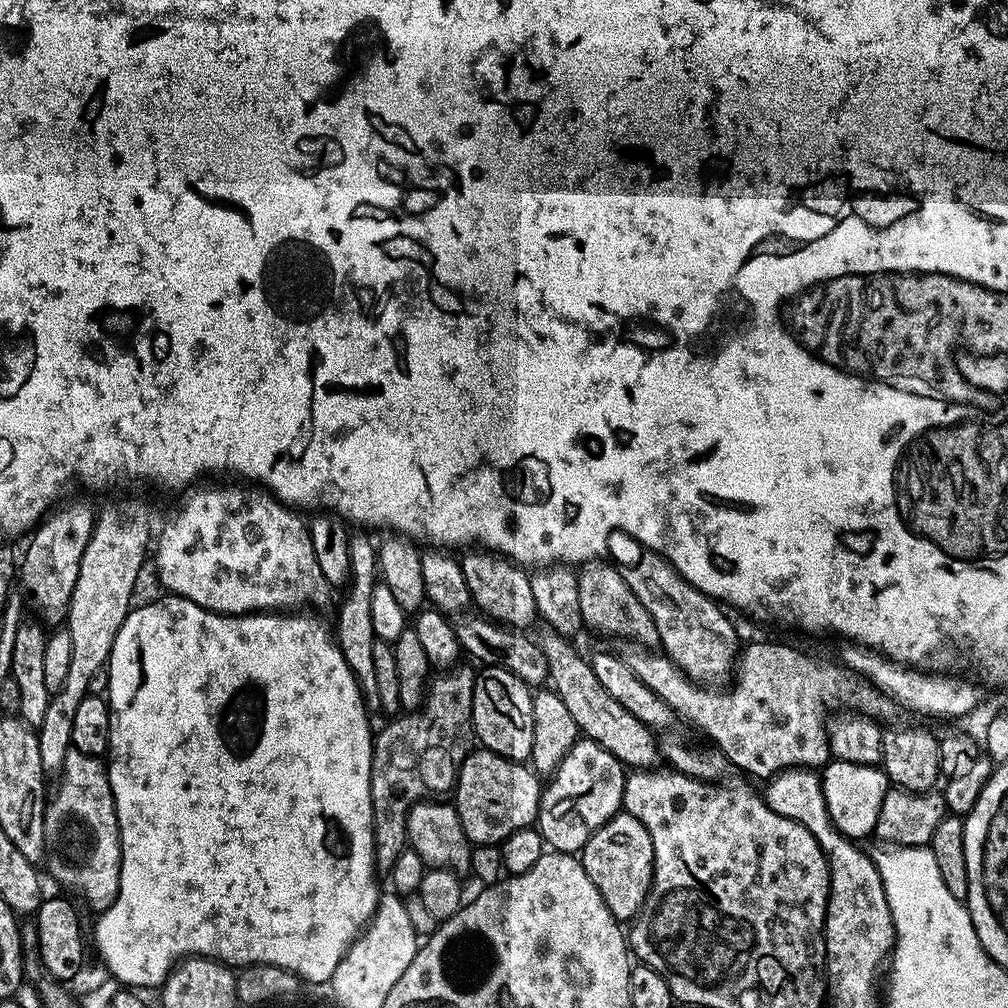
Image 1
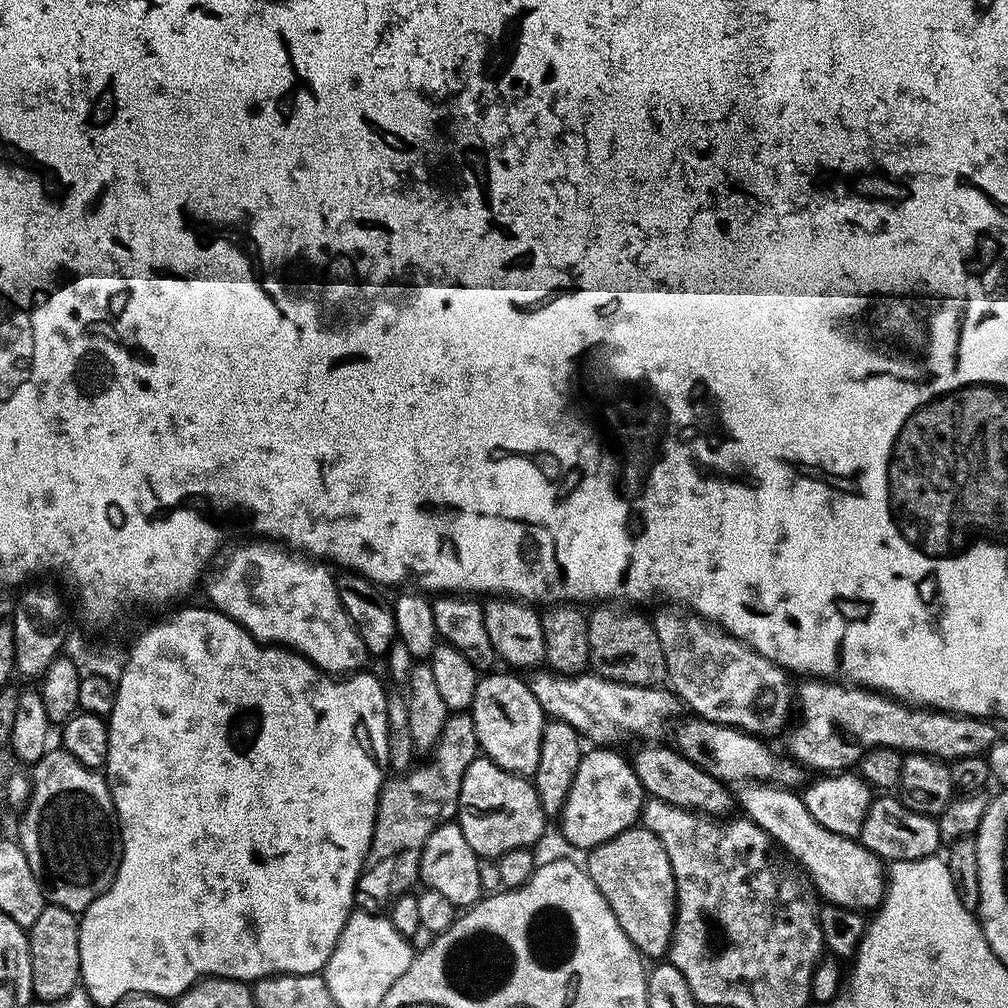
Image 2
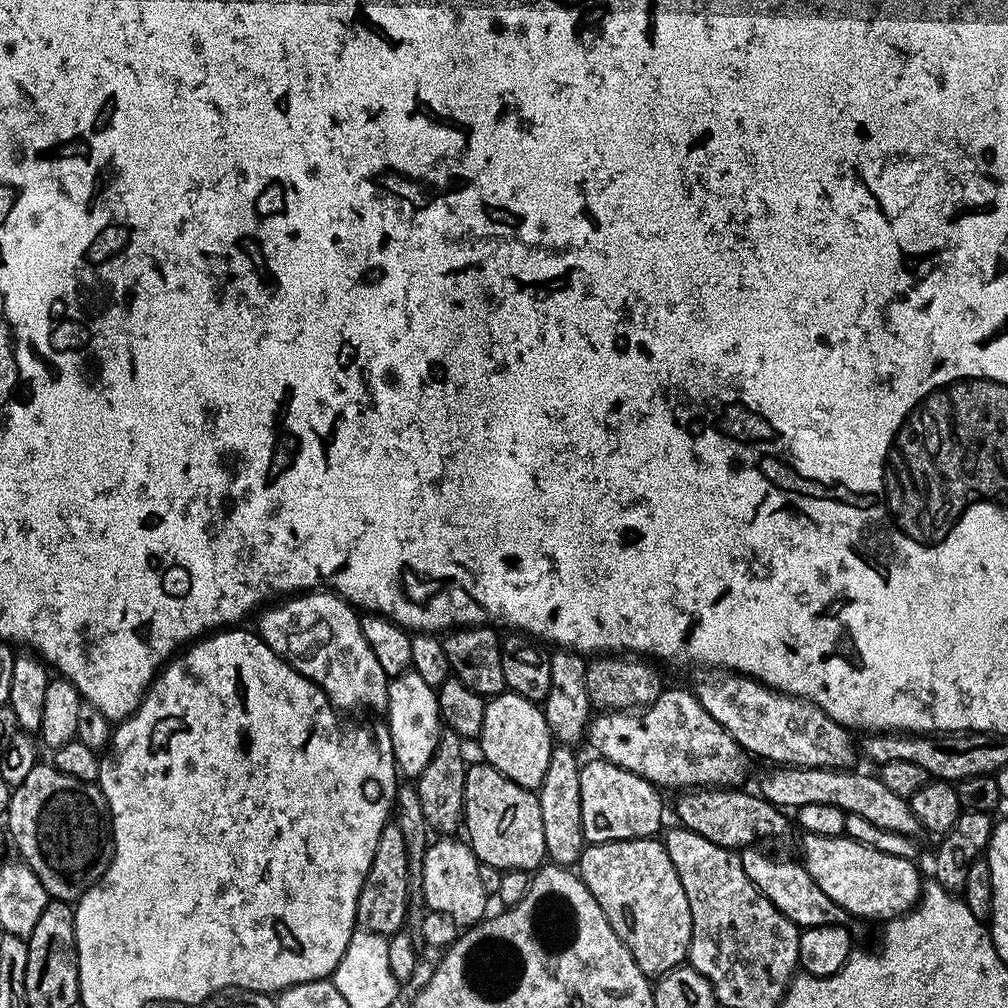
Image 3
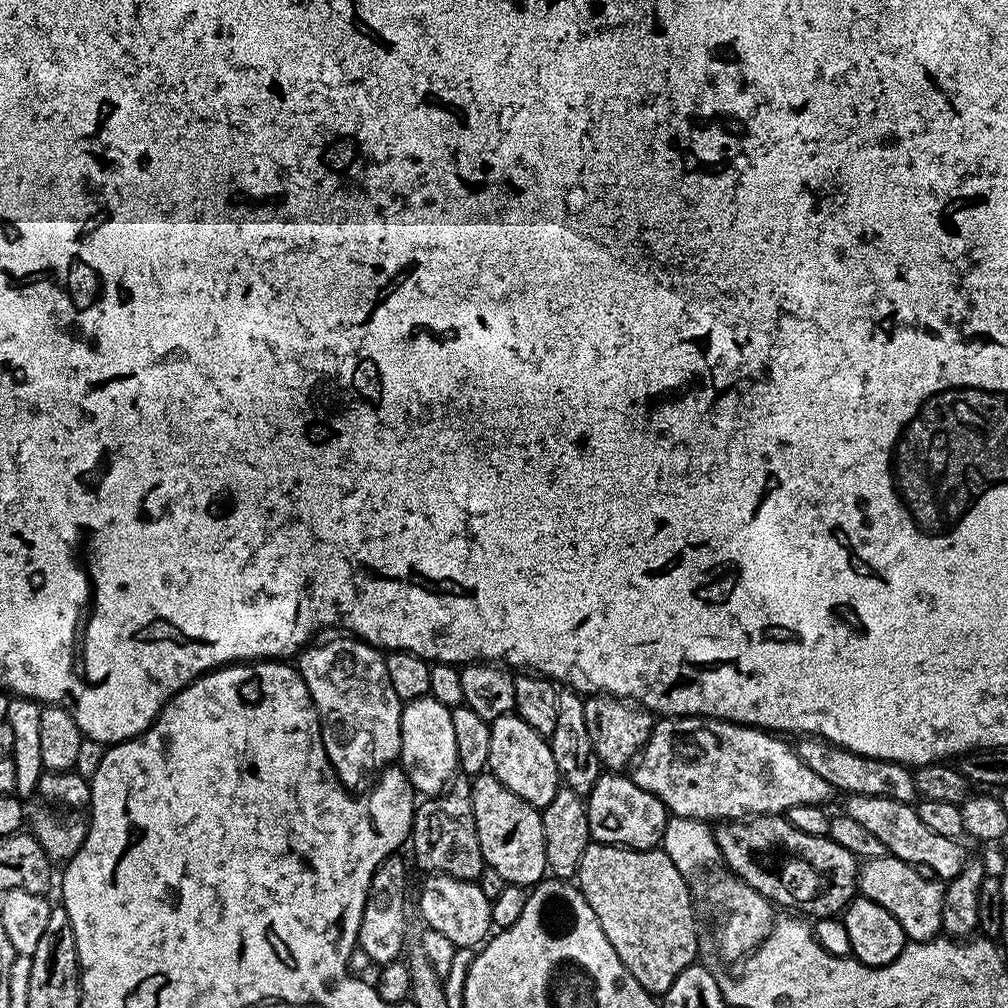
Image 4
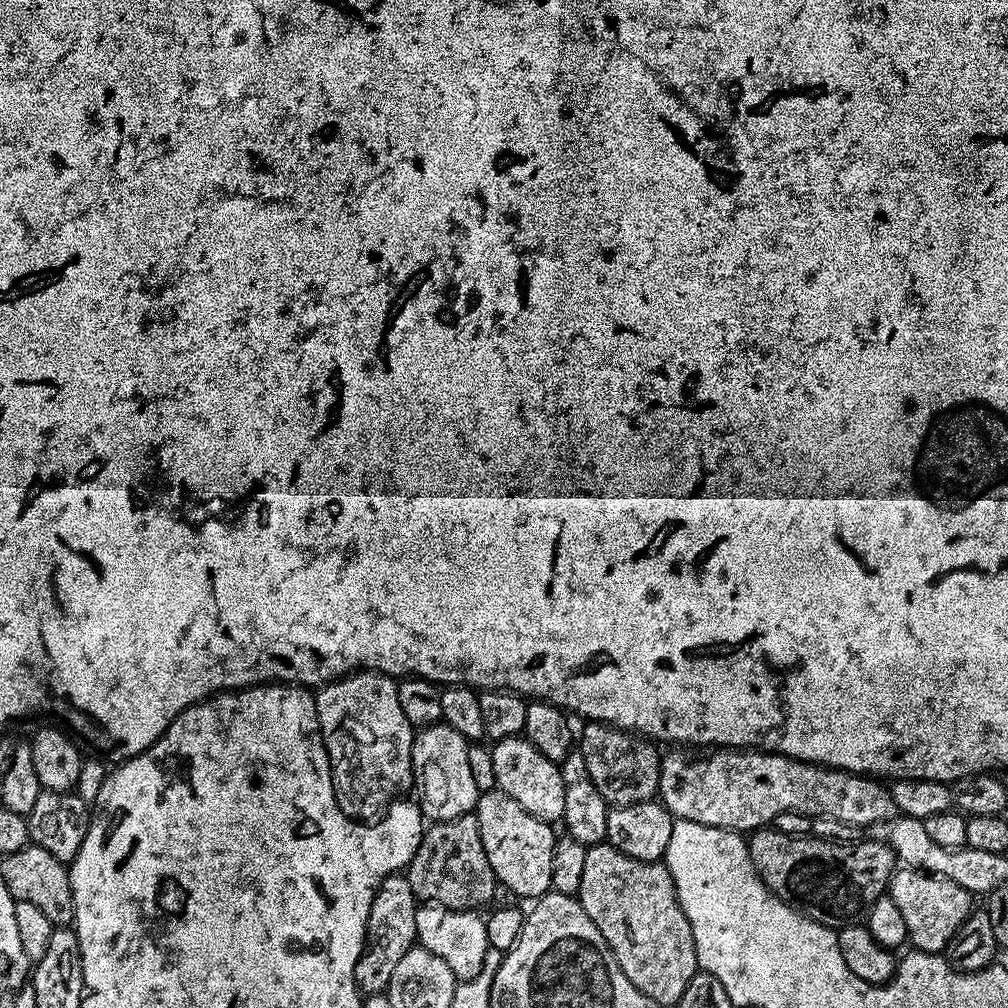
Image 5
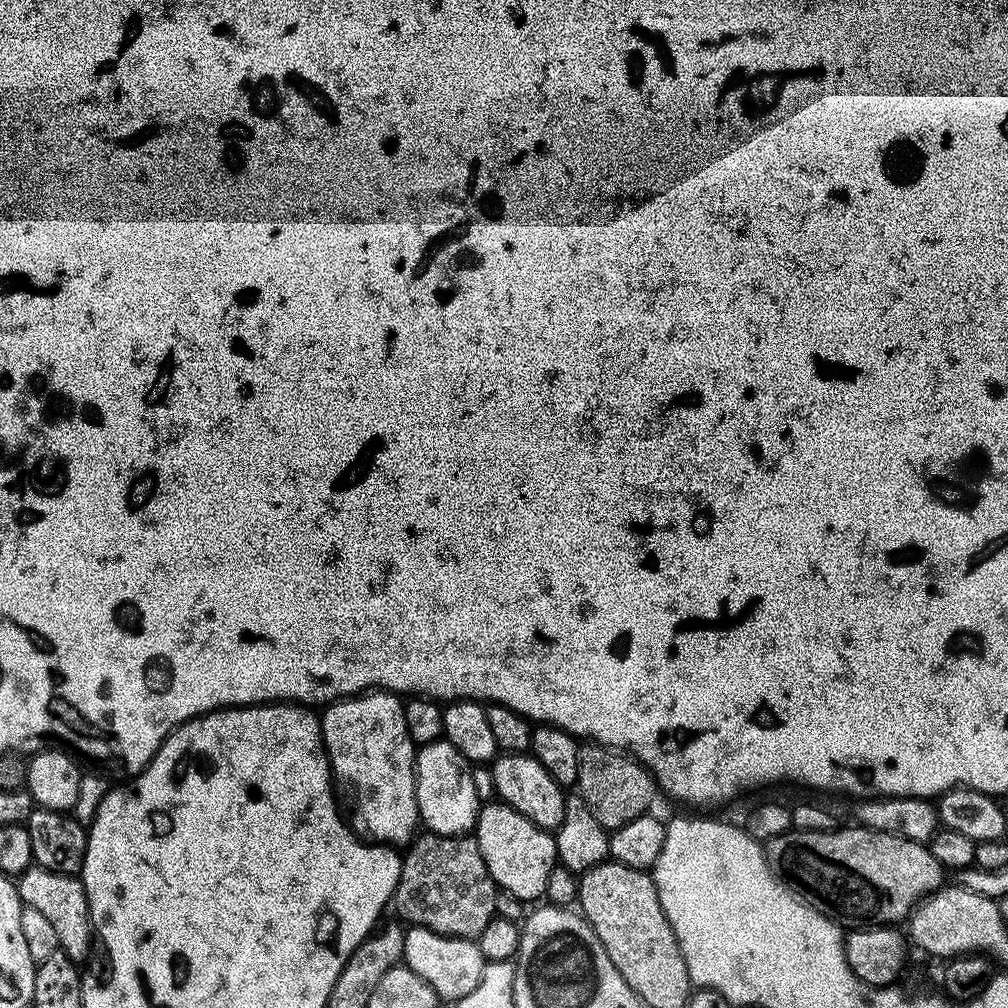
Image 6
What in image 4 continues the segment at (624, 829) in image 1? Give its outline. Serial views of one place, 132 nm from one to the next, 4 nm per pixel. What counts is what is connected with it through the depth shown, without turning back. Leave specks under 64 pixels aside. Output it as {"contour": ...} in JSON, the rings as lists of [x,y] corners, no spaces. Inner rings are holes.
{"contour":[[[590,842],[586,846],[586,854],[582,854],[582,862],[578,873],[580,893],[586,898],[590,910],[594,910],[594,914],[602,926],[602,934],[606,934],[606,938],[610,938],[610,946],[614,946],[614,954],[618,954],[618,958],[622,958],[622,966],[626,966],[626,970],[630,970],[630,974],[634,974],[638,983],[656,998],[663,997],[664,992],[670,990],[670,986],[674,986],[674,980],[678,978],[678,974],[682,974],[682,970],[686,970],[692,964],[697,963],[698,960],[696,951],[700,948],[700,936],[696,933],[696,912],[692,909],[692,892],[688,889],[688,884],[684,880],[687,880],[685,873],[680,872],[678,866],[674,866],[674,862],[670,862],[668,855],[659,847],[641,850],[638,848],[622,848],[614,844]]]}

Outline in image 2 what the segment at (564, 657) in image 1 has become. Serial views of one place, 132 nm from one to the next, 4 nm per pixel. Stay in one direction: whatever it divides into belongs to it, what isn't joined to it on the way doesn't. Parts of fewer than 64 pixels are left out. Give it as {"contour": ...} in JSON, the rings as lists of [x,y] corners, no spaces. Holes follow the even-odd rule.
{"contour":[[[648,742],[645,748],[636,752],[634,767],[636,777],[640,780],[645,793],[649,797],[665,800],[679,808],[691,808],[704,814],[711,814],[716,818],[724,818],[729,815],[728,807],[734,804],[734,800],[728,797],[729,790],[726,784],[716,780],[708,772],[705,772],[699,763],[696,763],[680,754],[675,747],[663,748],[660,742]]]}

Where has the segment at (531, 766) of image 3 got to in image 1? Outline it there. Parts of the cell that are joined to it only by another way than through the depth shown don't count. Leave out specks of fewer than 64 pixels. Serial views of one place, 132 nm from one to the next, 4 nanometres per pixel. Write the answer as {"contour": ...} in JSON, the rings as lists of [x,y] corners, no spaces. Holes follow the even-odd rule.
{"contour":[[[485,667],[477,675],[474,686],[473,726],[475,739],[489,752],[496,752],[507,760],[527,761],[532,755],[534,746],[534,710],[532,709],[533,693],[528,685],[520,681],[514,673],[504,668]]]}

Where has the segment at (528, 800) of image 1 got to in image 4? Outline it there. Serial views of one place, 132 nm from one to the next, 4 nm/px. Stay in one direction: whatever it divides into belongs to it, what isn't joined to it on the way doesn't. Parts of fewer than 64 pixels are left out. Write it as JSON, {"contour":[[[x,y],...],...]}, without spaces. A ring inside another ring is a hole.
{"contour":[[[481,774],[471,781],[472,809],[470,815],[478,830],[478,842],[487,867],[493,868],[512,886],[535,886],[548,872],[546,842],[542,834],[542,818],[533,804],[506,790],[491,774]]]}

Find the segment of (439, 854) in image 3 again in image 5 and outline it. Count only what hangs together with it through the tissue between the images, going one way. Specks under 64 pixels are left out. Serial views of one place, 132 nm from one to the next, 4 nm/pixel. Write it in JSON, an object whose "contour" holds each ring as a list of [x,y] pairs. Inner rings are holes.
{"contour":[[[424,902],[416,909],[416,938],[419,947],[438,954],[446,966],[455,974],[457,981],[463,982],[474,978],[482,970],[482,962],[490,950],[486,934],[486,920],[476,910],[447,908],[442,904]]]}

